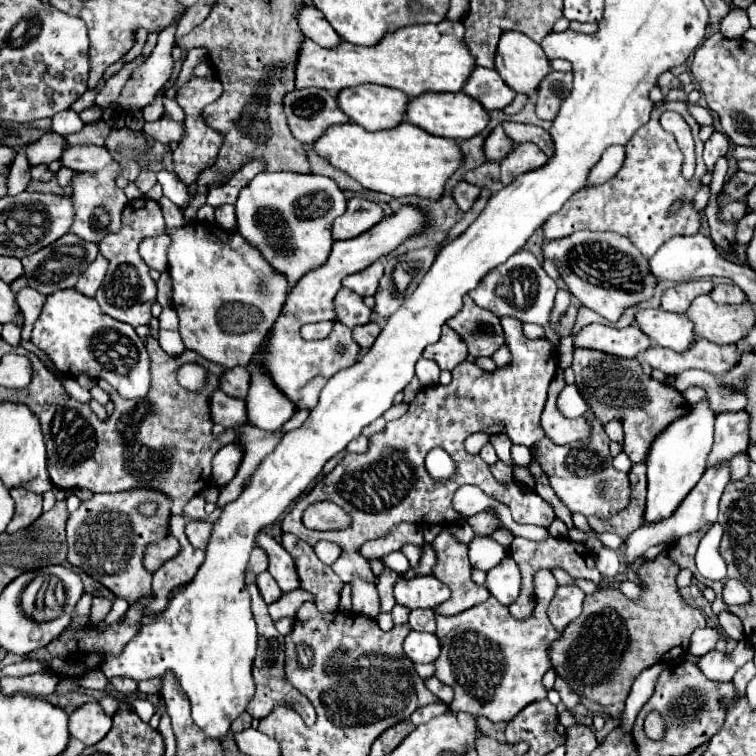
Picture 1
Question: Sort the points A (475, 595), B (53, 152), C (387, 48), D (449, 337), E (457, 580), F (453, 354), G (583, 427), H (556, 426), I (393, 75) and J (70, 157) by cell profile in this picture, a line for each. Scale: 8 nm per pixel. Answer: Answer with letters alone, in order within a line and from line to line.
A E
B
C I
D F
G H
J

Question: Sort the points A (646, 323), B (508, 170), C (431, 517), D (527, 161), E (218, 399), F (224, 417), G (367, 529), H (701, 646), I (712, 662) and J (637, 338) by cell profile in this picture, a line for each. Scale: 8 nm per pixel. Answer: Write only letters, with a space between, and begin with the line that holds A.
A
B D
C G
E F
H
I
J

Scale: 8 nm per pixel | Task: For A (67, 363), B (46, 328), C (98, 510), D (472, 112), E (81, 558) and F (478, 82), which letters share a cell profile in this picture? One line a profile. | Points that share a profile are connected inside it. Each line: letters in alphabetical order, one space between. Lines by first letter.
A B
C E
D
F

